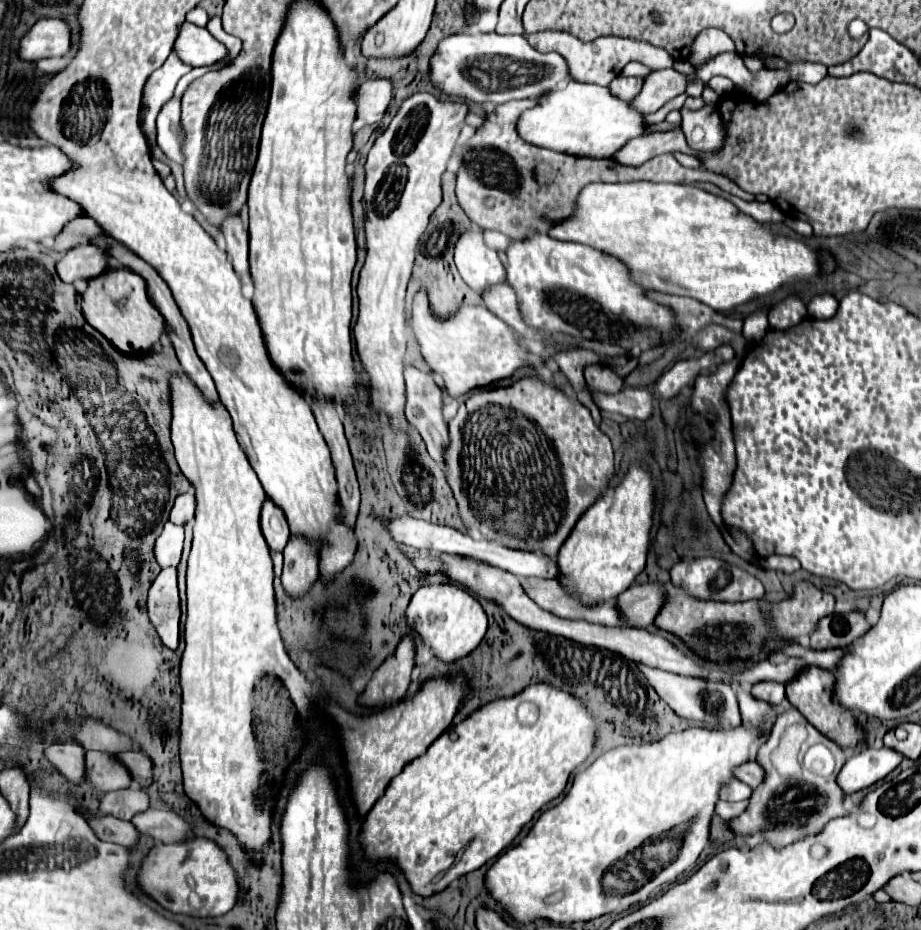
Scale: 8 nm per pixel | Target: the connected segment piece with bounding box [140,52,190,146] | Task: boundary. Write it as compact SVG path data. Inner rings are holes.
M171 52L166 62L160 68L156 68L144 84L140 124L142 124L142 130L146 132L150 146L156 144L156 116L160 112L160 106L164 104L164 100L170 100L178 80L186 72L190 72L190 66L184 64L174 52Z

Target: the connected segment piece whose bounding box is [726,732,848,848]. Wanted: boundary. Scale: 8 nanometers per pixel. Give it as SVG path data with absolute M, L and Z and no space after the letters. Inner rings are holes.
M772 732L770 738L762 744L756 762L764 768L766 776L764 782L752 790L746 810L740 816L726 822L728 830L736 836L762 834L764 842L768 842L772 848L784 848L788 844L794 844L796 840L818 834L832 818L848 816L848 810L844 808L844 792L836 784L836 774L846 762L846 756L842 748L838 748L824 734L802 732L796 734L796 738L792 738L792 734L786 732ZM814 744L826 744L826 748L832 750L836 758L836 770L830 776L816 776L802 766L804 754Z

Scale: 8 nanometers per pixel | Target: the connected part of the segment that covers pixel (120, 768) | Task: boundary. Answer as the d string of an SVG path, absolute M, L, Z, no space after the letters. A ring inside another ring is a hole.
M86 752L86 776L102 792L128 788L132 778L128 768L110 752Z

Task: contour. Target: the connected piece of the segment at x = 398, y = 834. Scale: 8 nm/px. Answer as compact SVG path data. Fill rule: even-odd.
M532 684L518 696L486 704L442 732L424 756L412 760L412 764L392 778L382 798L378 798L368 812L358 834L364 858L370 862L392 860L402 870L412 892L422 898L442 892L456 878L496 858L518 836L522 826L566 788L568 774L582 764L594 748L594 732L596 722L584 704L550 684ZM522 702L532 702L538 708L534 724L518 722L516 710Z

